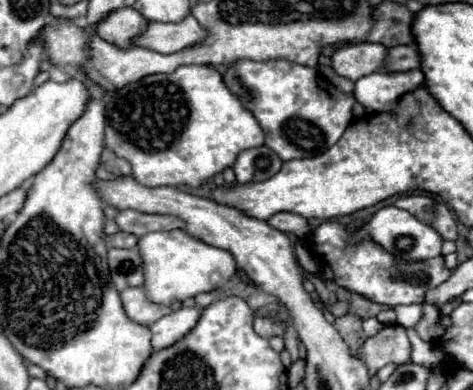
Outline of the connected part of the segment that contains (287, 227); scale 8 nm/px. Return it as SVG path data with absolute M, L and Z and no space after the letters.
M280 212L280 214L274 214L272 218L268 218L268 224L280 232L292 232L296 236L308 236L310 234L310 228L308 228L308 222L298 216L298 214L292 214L292 212Z

